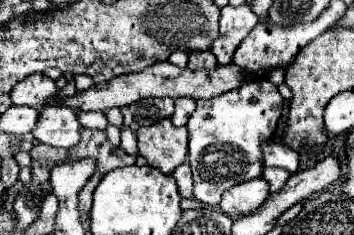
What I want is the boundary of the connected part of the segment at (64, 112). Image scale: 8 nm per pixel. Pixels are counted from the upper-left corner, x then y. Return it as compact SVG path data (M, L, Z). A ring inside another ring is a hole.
M45 106L39 112L37 126L33 128L33 136L37 142L57 146L57 148L71 148L79 142L79 120L73 110L65 106Z

